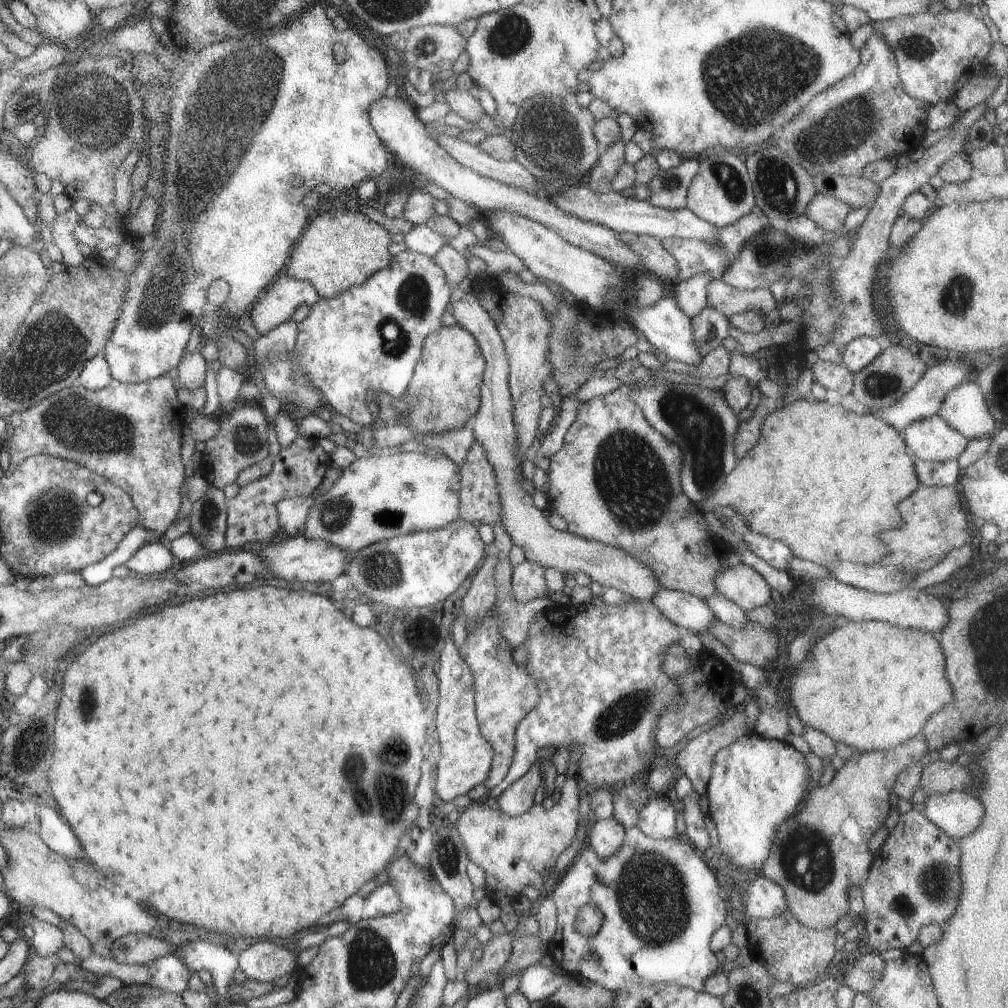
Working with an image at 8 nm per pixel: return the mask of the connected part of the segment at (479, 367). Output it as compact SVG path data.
M458 325L440 326L423 340L419 363L401 399L392 400L384 393L369 392L367 401L374 419L370 427L400 423L419 433L439 433L464 426L477 413L483 370L484 359L471 334Z

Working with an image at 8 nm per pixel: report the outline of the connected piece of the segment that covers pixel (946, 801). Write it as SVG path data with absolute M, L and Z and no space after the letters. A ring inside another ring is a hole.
M966 791L927 794L922 814L952 840L971 832L981 816L983 806Z

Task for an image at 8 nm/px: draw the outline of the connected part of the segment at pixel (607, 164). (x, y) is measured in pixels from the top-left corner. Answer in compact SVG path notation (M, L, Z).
M620 137L606 147L606 150L598 157L596 164L590 169L588 186L590 190L610 191L610 179L615 172L618 172L621 164L624 164L624 144Z

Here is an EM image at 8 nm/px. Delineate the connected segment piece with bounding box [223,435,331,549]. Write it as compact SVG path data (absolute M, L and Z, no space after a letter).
M298 435L291 445L275 454L271 469L266 476L238 488L233 498L227 498L224 522L226 549L237 548L248 542L277 539L280 536L275 504L286 497L307 497L323 479L330 465L330 456L317 444L317 439Z

